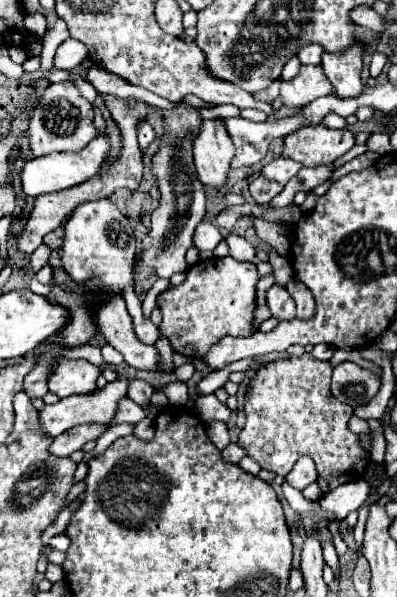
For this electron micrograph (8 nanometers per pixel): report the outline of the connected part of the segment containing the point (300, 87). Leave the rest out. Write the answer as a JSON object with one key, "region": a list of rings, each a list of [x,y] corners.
{"region":[[[306,64],[300,66],[300,72],[290,82],[282,82],[280,96],[286,106],[304,106],[320,96],[328,96],[330,90],[332,84],[324,74],[322,64]]]}

